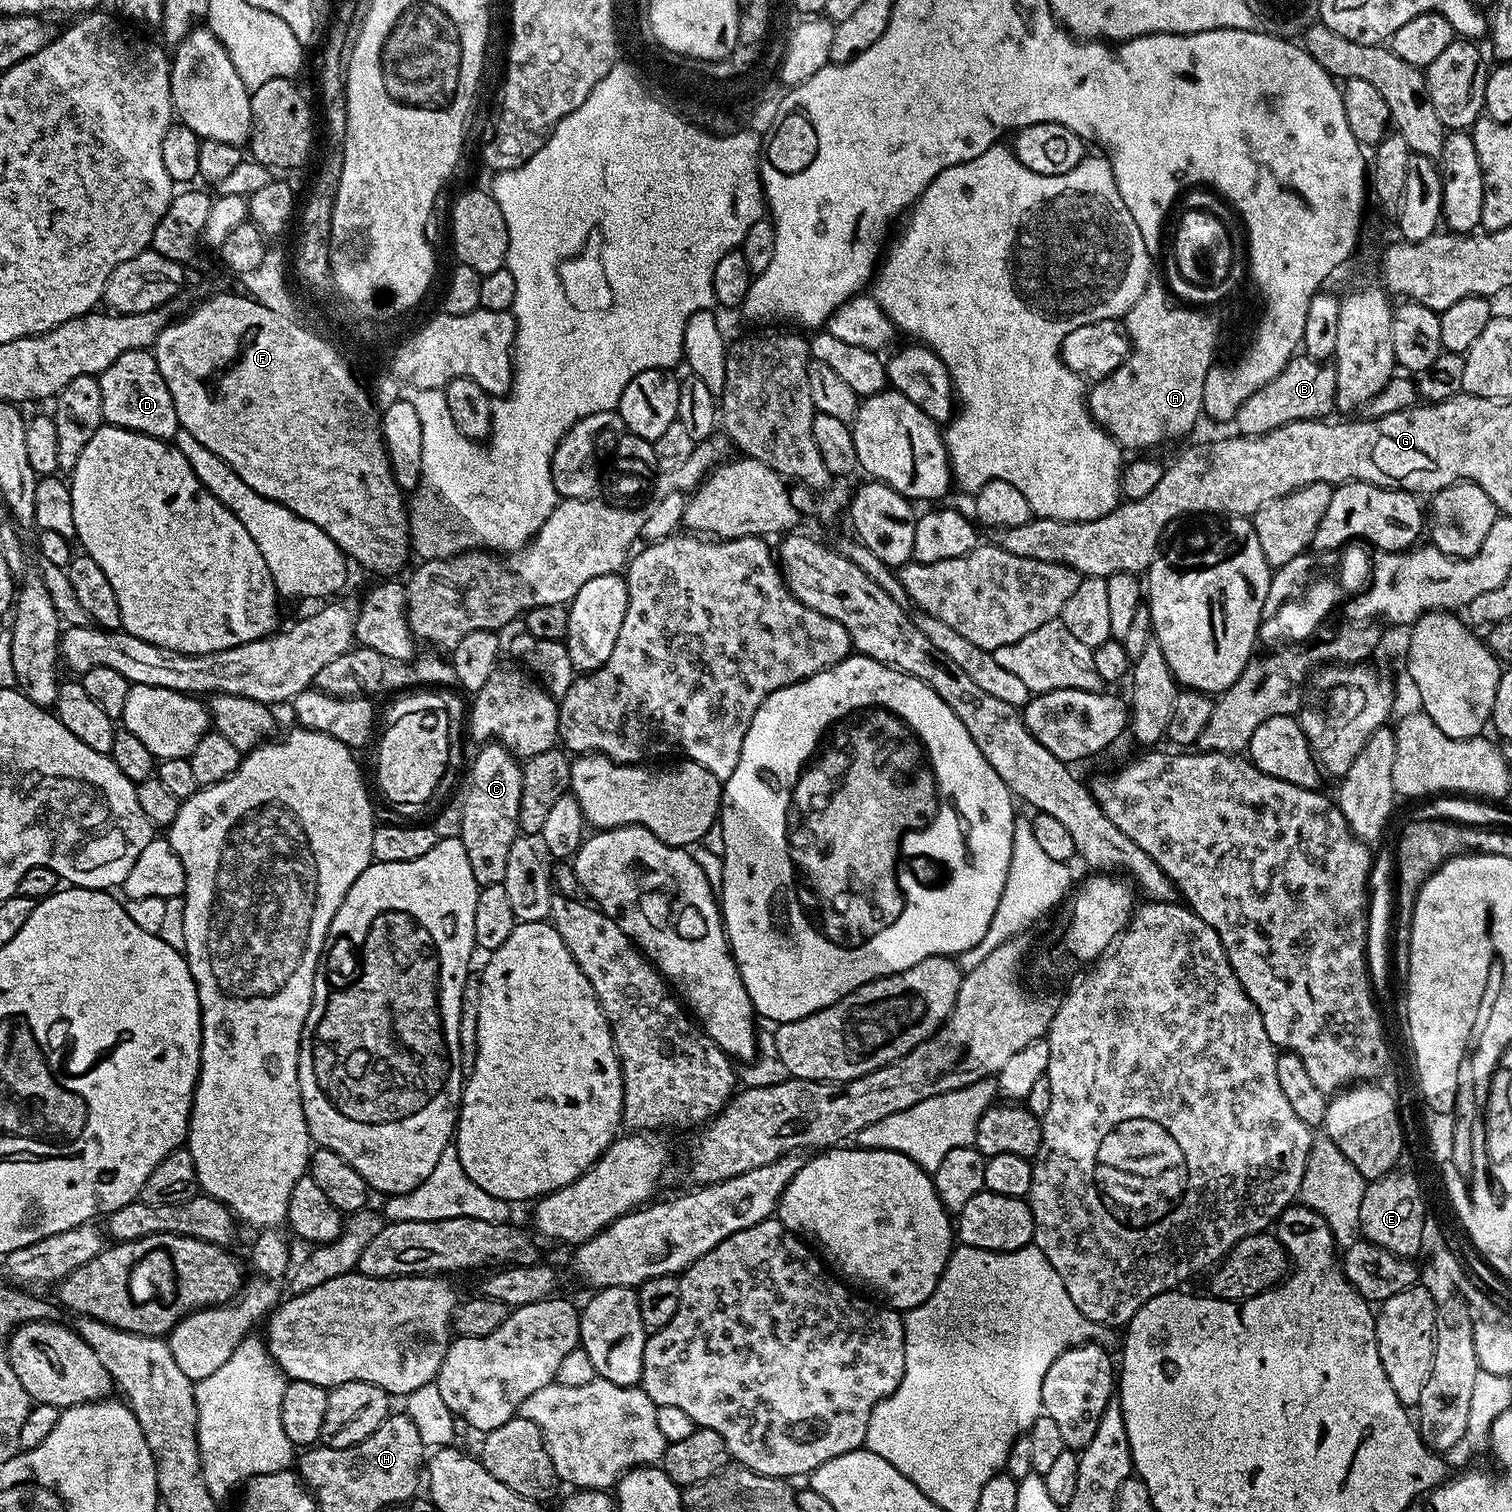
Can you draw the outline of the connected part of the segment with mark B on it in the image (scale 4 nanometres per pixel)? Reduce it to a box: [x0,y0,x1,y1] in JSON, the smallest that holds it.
[1234,354,1336,436]

